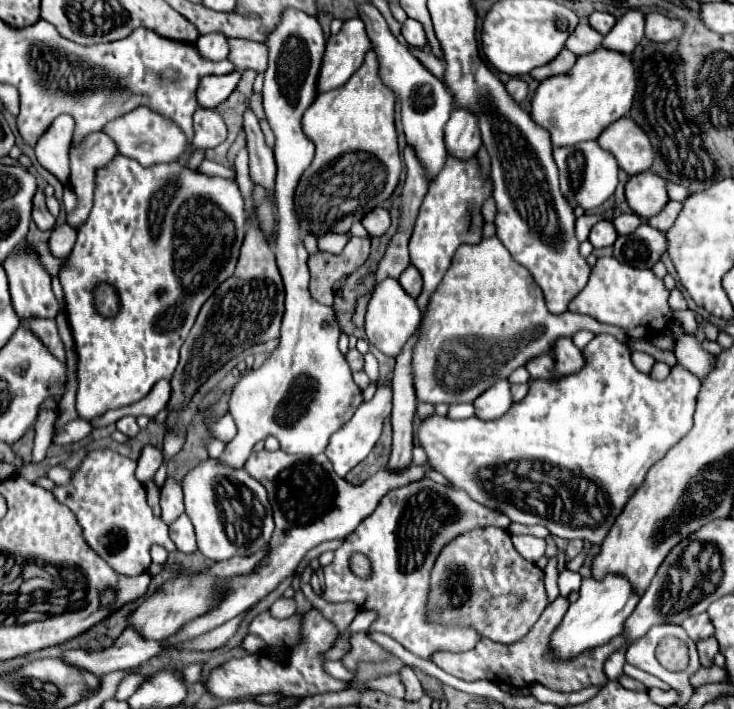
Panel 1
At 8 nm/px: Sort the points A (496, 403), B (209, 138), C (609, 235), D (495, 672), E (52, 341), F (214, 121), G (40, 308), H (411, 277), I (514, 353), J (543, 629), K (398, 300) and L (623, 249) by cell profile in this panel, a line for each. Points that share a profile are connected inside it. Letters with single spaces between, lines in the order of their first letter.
A
B F
C
D J
E
G
H
I
K
L

